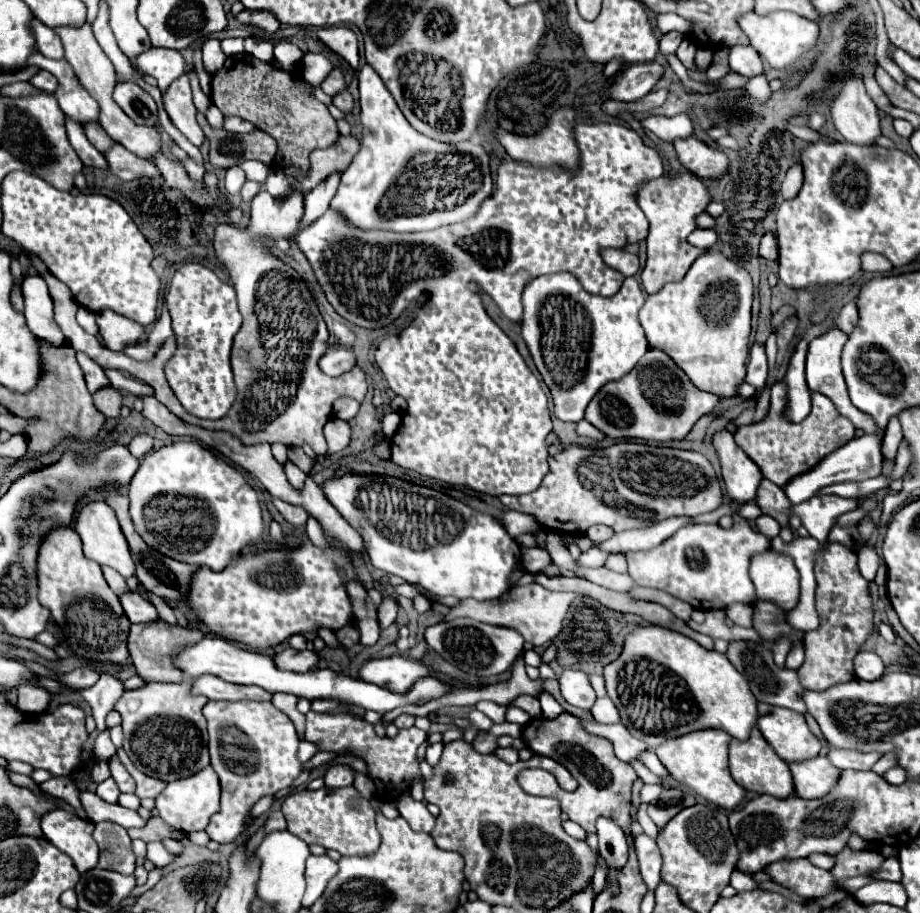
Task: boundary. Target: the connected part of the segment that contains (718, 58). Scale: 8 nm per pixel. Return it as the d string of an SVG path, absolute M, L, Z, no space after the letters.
M728 47L714 52L711 66L707 70L707 79L710 82L718 81L729 73L728 54Z

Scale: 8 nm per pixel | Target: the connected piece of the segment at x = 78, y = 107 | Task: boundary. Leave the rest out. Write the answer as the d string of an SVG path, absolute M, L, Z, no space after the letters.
M34 53L34 59L30 59L30 65L38 65L50 71L58 79L60 87L56 91L56 99L62 111L72 121L76 121L82 127L88 123L98 123L98 115L100 115L98 103L80 85L72 67L66 61L52 61L52 59L46 59L42 53Z

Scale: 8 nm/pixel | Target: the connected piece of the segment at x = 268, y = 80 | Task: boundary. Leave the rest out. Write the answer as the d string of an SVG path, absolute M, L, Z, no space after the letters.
M250 53L228 57L224 67L212 77L212 103L228 117L242 117L268 133L278 143L272 169L296 167L304 175L310 171L310 151L330 147L340 133L328 107L314 97L310 87L296 77L278 71L272 63L260 61Z

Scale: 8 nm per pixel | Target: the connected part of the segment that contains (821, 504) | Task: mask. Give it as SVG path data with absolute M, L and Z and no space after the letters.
M814 495L800 505L790 507L790 515L798 515L810 535L824 539L834 525L834 517L858 507L858 499L844 499L838 495Z

